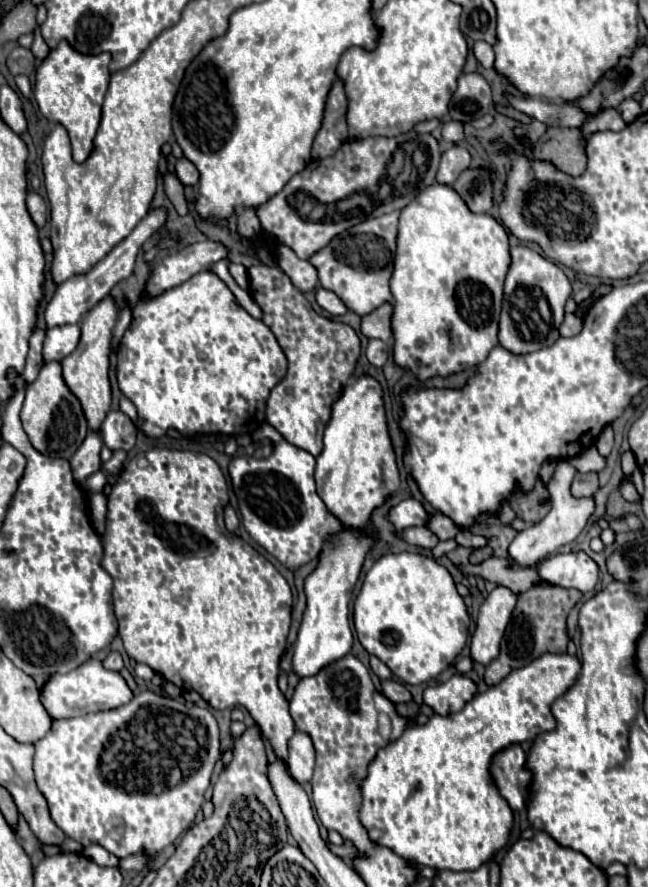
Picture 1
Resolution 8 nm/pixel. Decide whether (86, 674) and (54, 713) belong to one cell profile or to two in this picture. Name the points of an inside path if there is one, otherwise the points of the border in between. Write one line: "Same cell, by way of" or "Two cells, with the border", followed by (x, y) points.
Same cell, by way of (79, 671), (55, 700)

